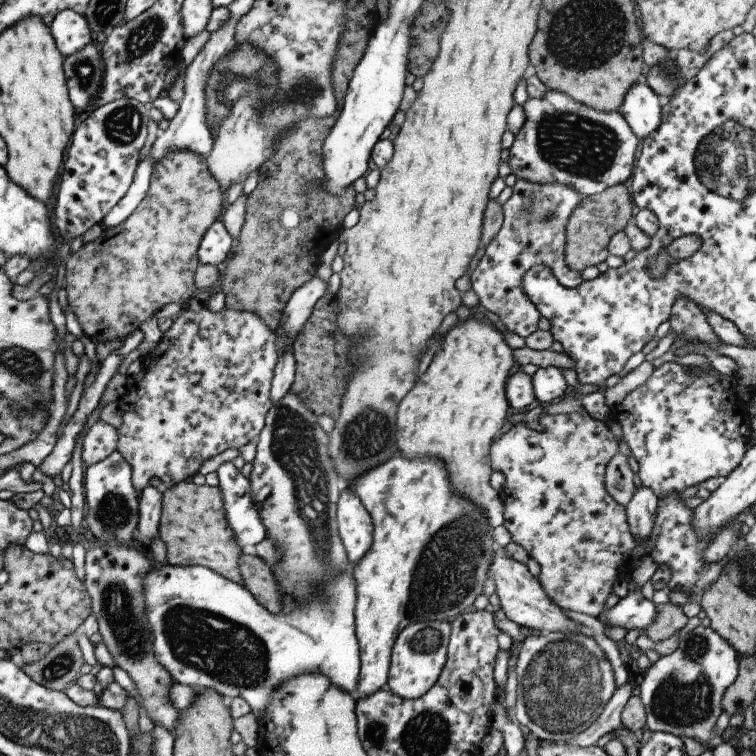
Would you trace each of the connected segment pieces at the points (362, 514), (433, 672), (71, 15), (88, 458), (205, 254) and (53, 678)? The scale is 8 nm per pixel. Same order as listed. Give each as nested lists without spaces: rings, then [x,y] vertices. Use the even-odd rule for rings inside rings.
[[[351,488],[342,492],[337,503],[337,528],[351,566],[360,562],[373,542],[373,521]]]
[[[418,621],[400,632],[391,651],[388,681],[385,688],[402,700],[417,700],[438,681],[447,662],[451,624],[440,621]]]
[[[67,9],[58,13],[50,26],[50,32],[63,58],[95,42],[86,18],[74,10]]]
[[[98,420],[94,426],[88,430],[82,442],[82,463],[90,467],[97,464],[117,451],[119,434],[116,428]]]
[[[216,220],[200,242],[199,263],[218,266],[226,261],[232,248],[233,239],[230,232],[226,231],[226,226],[222,224],[221,220]]]
[[[79,632],[64,636],[44,658],[22,665],[24,672],[48,689],[64,691],[69,683],[77,681],[80,669],[85,664],[78,638]]]

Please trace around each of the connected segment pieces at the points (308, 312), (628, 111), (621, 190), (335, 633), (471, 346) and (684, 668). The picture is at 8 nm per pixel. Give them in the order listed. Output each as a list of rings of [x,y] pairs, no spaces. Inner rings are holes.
[[[316,275],[290,296],[275,331],[278,354],[284,354],[288,346],[293,346],[294,339],[304,328],[304,324],[310,320],[314,306],[324,296],[326,288],[328,288],[327,282]]]
[[[643,80],[634,84],[624,96],[619,112],[638,139],[646,140],[660,126],[662,107],[659,100]]]
[[[620,183],[599,194],[584,197],[568,218],[565,246],[565,262],[568,268],[582,273],[587,267],[598,266],[609,258],[608,244],[626,224],[633,219],[632,198],[627,184]]]
[[[169,563],[164,564],[162,568],[152,568],[152,574],[150,576],[144,576],[144,604],[146,604],[148,626],[150,626],[150,632],[154,636],[154,654],[156,659],[160,660],[160,664],[172,674],[172,678],[176,683],[186,685],[188,687],[194,687],[198,690],[204,688],[212,688],[212,690],[223,697],[230,697],[232,699],[240,696],[244,698],[251,708],[252,714],[256,718],[260,718],[266,710],[268,710],[268,704],[272,702],[272,692],[276,688],[282,688],[284,682],[288,682],[290,678],[298,678],[298,676],[304,676],[306,672],[320,672],[326,676],[326,680],[336,688],[340,688],[342,692],[348,692],[348,694],[354,695],[356,688],[360,682],[360,648],[356,637],[355,626],[355,610],[356,610],[356,580],[354,580],[354,574],[352,574],[352,568],[344,568],[340,574],[336,576],[330,576],[328,582],[324,584],[318,584],[312,594],[304,600],[298,598],[296,600],[296,608],[290,612],[290,614],[278,614],[274,615],[266,608],[263,608],[256,602],[254,596],[242,585],[236,584],[224,578],[220,574],[209,570],[201,565],[194,566],[174,566]]]
[[[471,315],[448,330],[428,370],[418,378],[414,388],[402,400],[397,414],[396,444],[399,455],[404,458],[420,458],[422,454],[444,460],[444,466],[448,468],[448,478],[452,480],[456,492],[460,492],[466,500],[474,502],[480,510],[484,510],[494,529],[504,524],[505,509],[502,495],[490,486],[493,469],[489,451],[495,434],[500,432],[506,422],[508,408],[511,408],[506,386],[514,362],[514,352],[506,343],[504,334],[492,322],[489,324]]]
[[[700,625],[680,638],[678,648],[668,656],[659,658],[645,673],[638,677],[640,684],[639,698],[644,704],[647,715],[646,730],[671,733],[676,737],[689,737],[714,748],[723,742],[715,734],[714,727],[723,713],[722,700],[728,688],[736,682],[740,664],[739,654],[726,640],[722,639],[709,625]]]

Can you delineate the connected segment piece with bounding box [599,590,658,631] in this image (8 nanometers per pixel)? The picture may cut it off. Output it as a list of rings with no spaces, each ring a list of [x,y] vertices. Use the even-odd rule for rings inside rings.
[[[628,590],[628,595],[621,598],[620,602],[614,608],[606,608],[599,616],[601,622],[611,627],[620,627],[630,631],[638,629],[645,631],[654,618],[656,618],[658,610],[654,602],[650,600],[640,600],[632,590]]]

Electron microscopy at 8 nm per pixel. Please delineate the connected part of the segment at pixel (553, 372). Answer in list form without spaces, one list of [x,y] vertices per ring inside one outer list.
[[[540,368],[532,376],[537,403],[543,405],[557,402],[571,391],[560,368]]]

